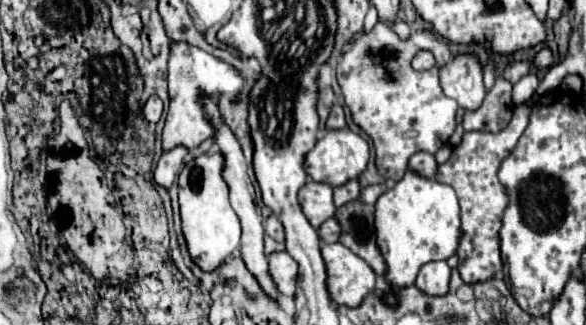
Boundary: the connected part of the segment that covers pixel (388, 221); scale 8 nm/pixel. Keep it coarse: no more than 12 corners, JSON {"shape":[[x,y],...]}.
{"shape":[[404,178],[376,202],[376,244],[390,290],[456,254],[452,186]]}

